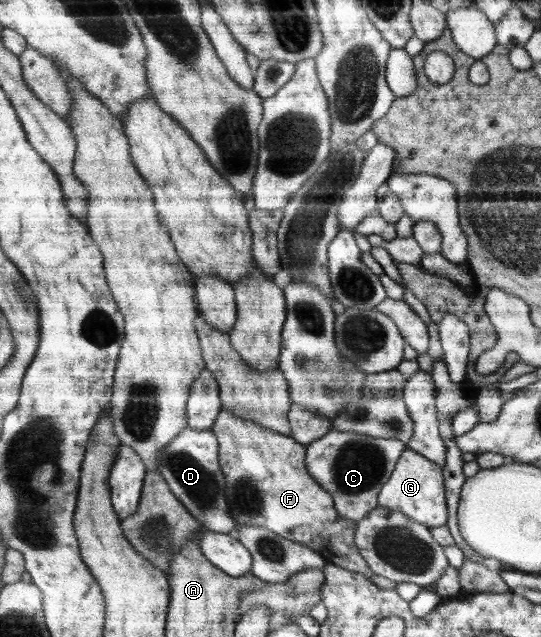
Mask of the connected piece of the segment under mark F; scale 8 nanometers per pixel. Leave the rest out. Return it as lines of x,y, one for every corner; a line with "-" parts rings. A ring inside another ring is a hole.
224,407
216,417
215,425
210,431
217,437
220,470
226,478
228,508
238,526
264,527
282,538
306,544
311,550
322,554
328,564
338,564
338,566
356,571
368,579
372,578
373,571
368,567
354,543
356,522
338,516
332,495
320,487
320,484
316,483
315,479
307,472
305,444
298,443
291,435
275,433
268,427
261,427
246,419
239,419

